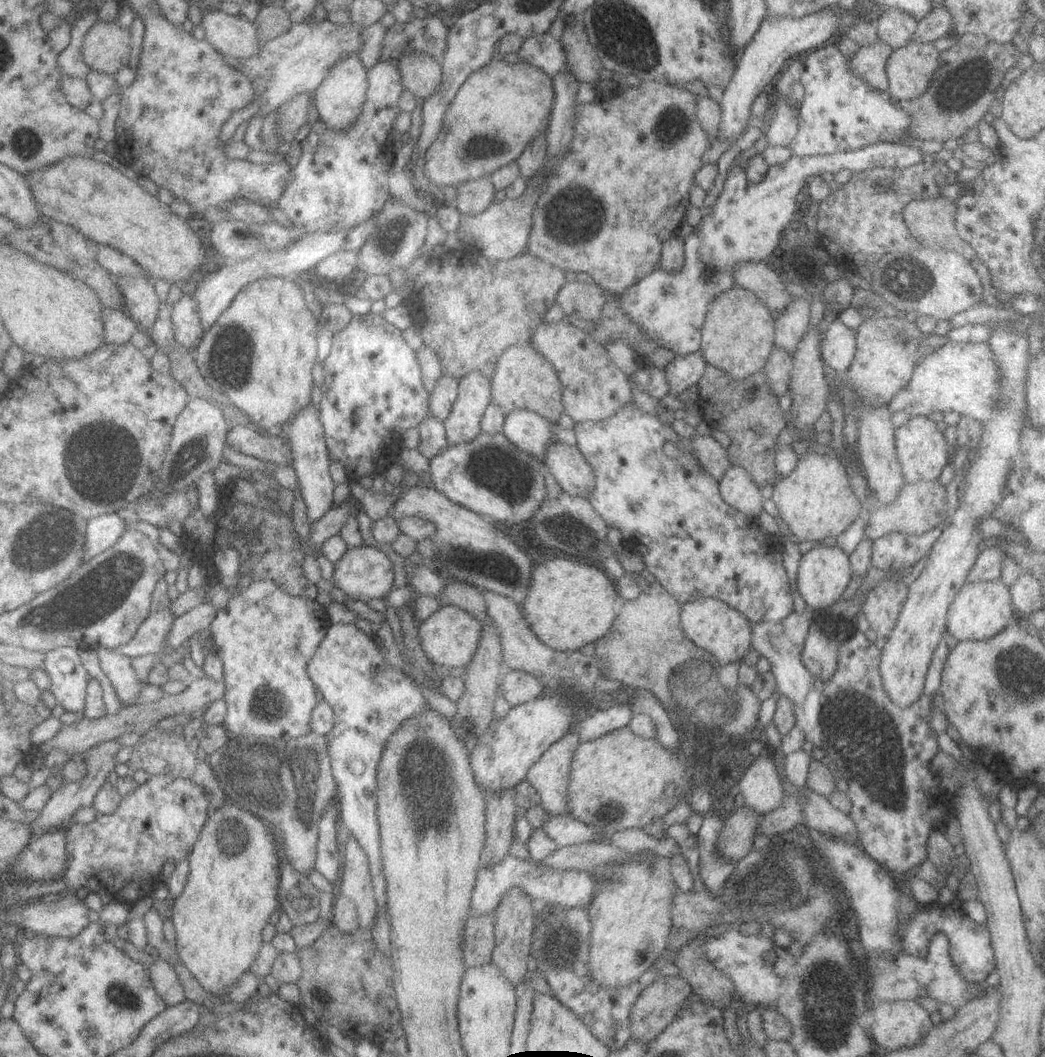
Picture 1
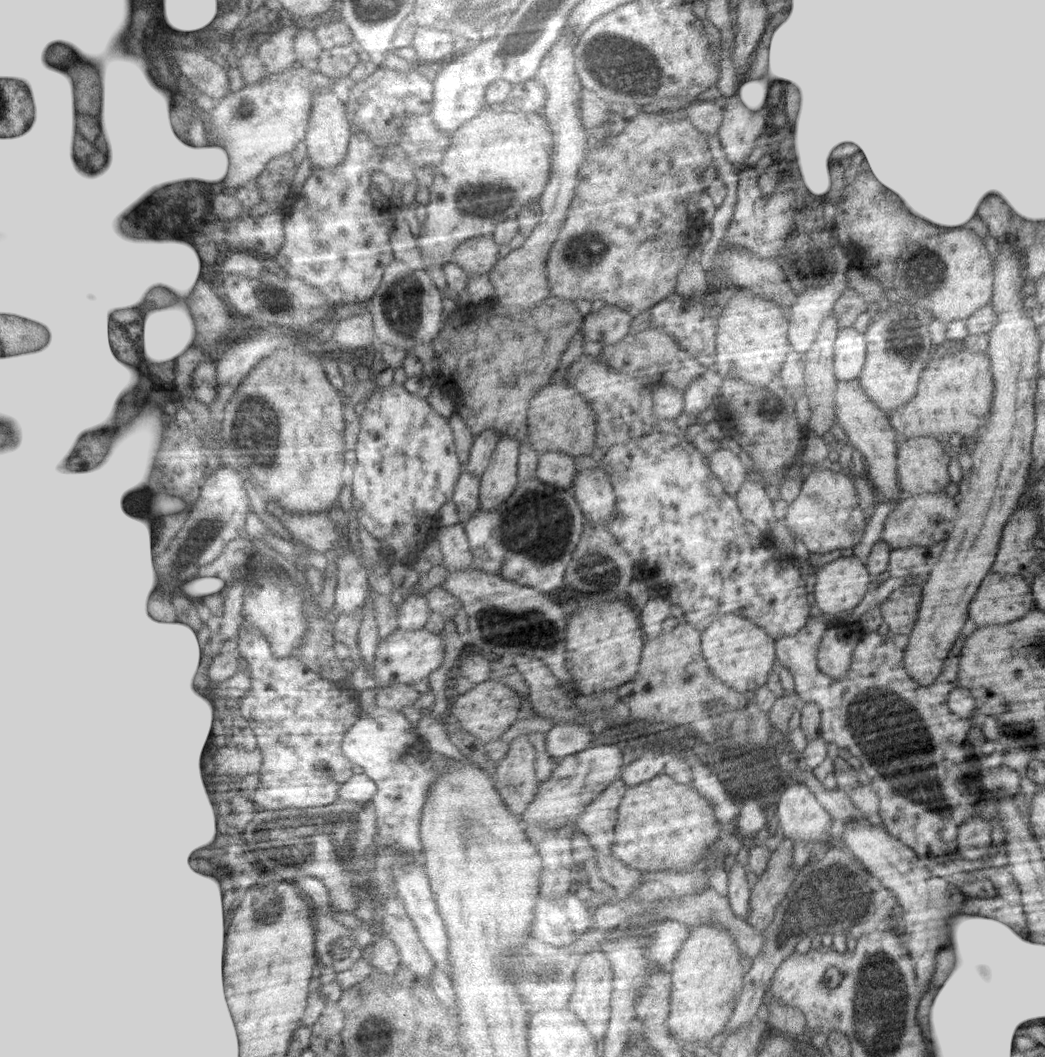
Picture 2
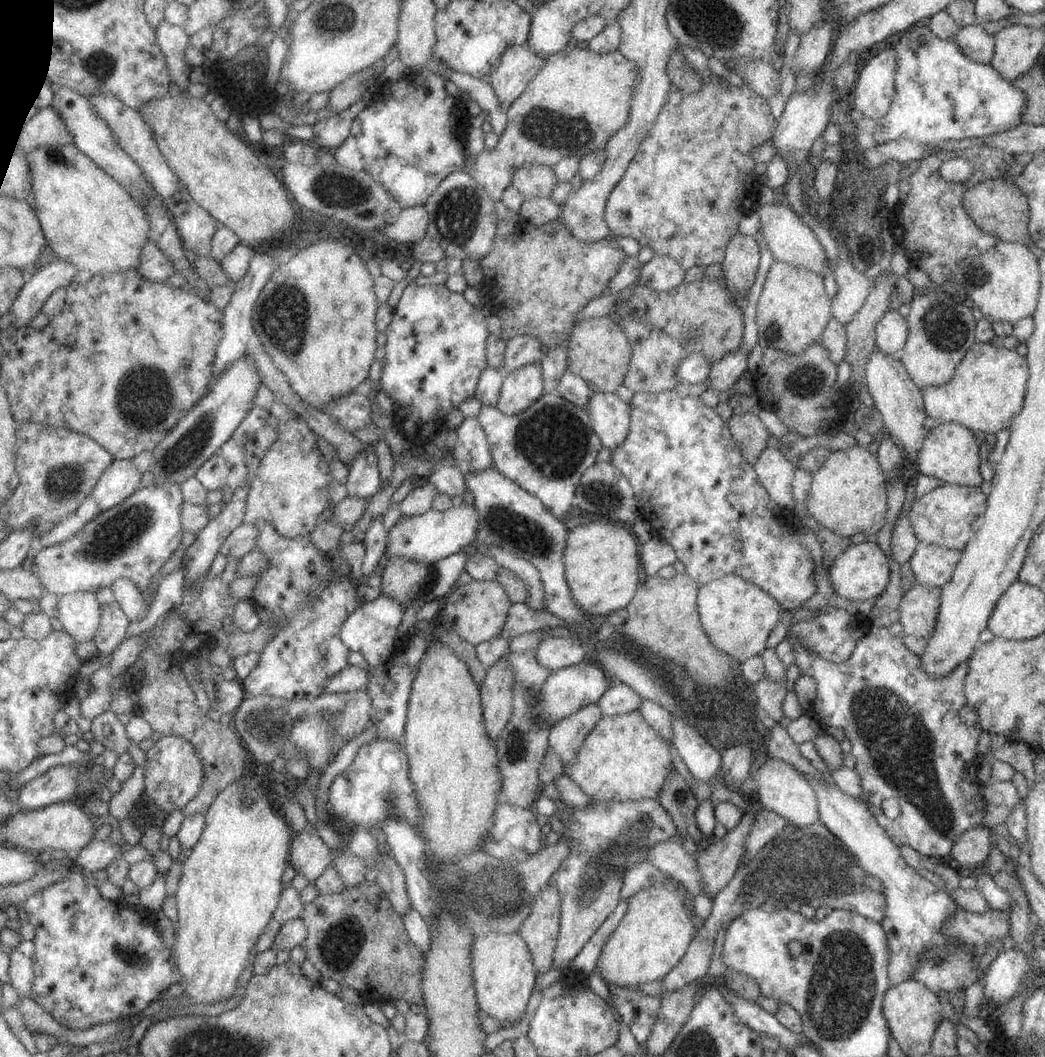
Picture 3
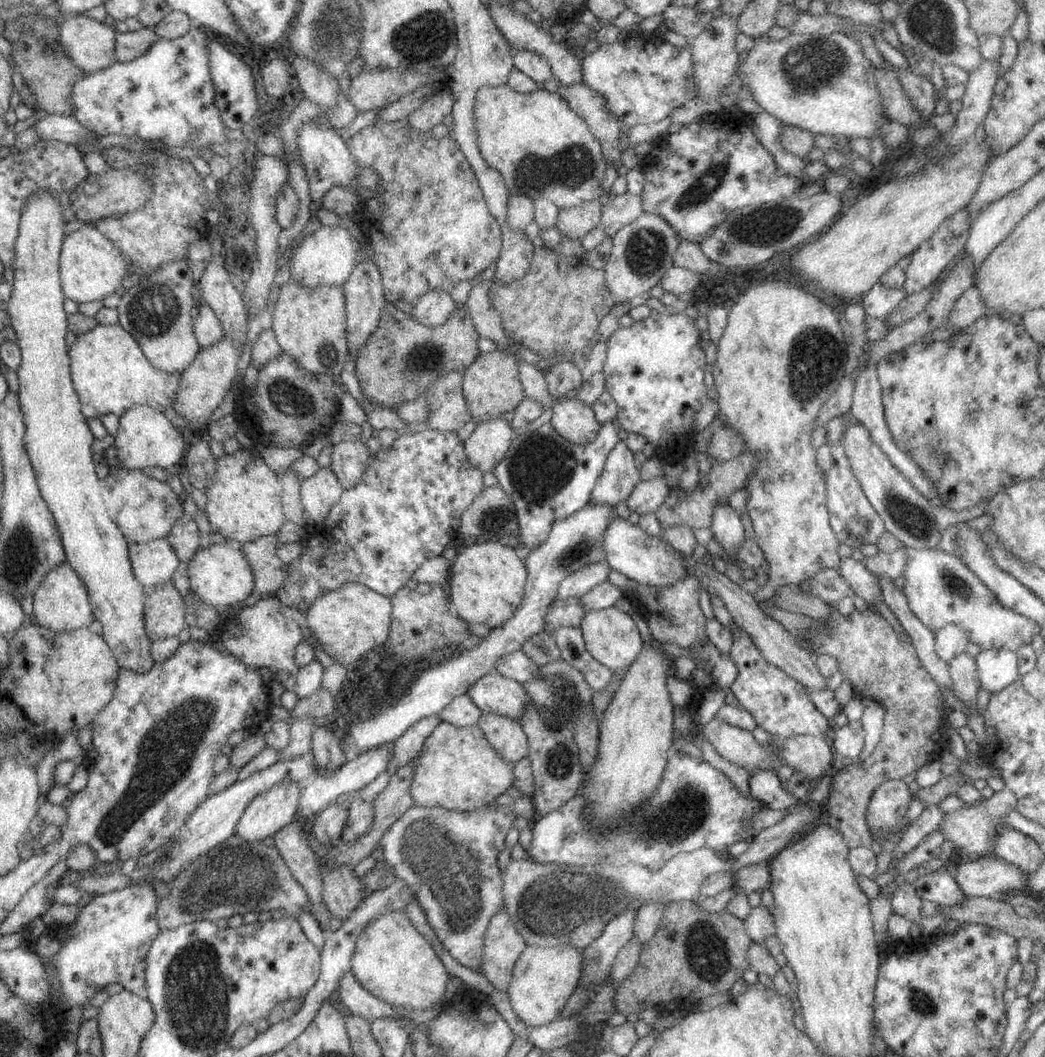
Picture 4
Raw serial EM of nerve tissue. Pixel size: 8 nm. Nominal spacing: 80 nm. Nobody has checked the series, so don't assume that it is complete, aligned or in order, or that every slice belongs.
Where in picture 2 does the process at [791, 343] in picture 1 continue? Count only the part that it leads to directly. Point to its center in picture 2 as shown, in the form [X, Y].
[805, 320]

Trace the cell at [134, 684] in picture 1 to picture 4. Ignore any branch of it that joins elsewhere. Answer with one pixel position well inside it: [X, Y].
[949, 641]

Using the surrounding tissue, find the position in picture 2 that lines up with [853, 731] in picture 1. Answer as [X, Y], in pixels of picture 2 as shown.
[879, 728]

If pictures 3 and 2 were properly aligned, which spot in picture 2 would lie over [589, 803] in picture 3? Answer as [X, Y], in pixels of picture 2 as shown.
[623, 874]

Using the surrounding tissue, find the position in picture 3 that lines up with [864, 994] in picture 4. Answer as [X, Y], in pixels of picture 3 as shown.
[177, 963]

